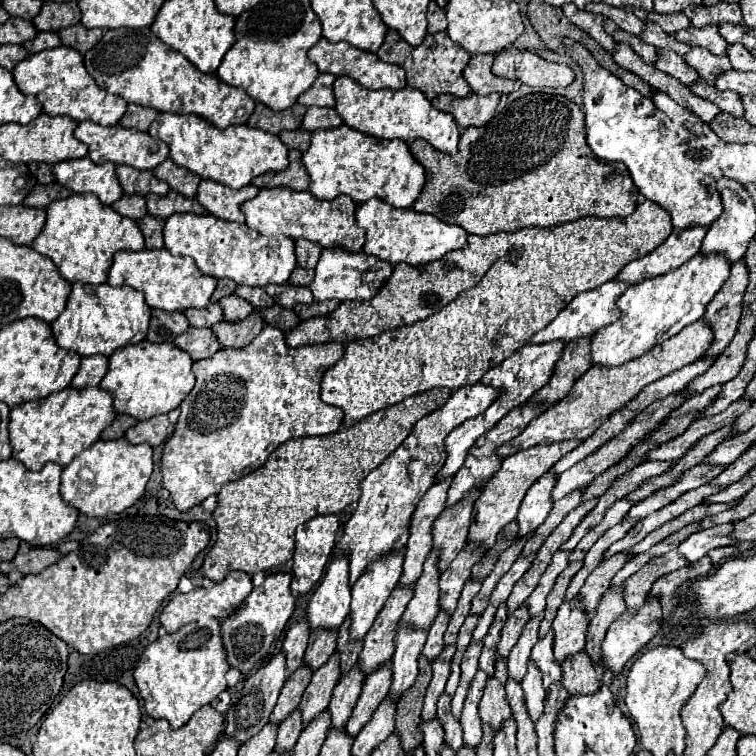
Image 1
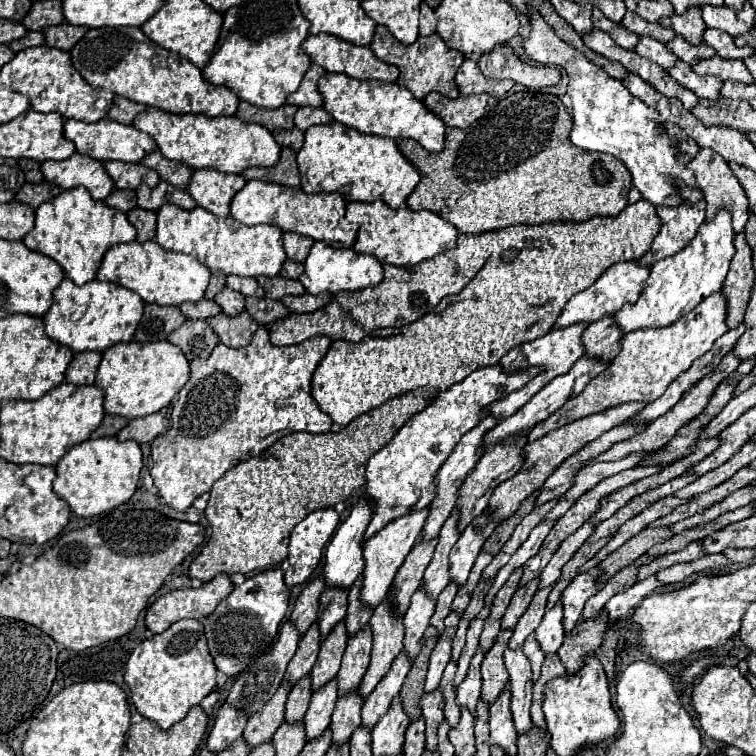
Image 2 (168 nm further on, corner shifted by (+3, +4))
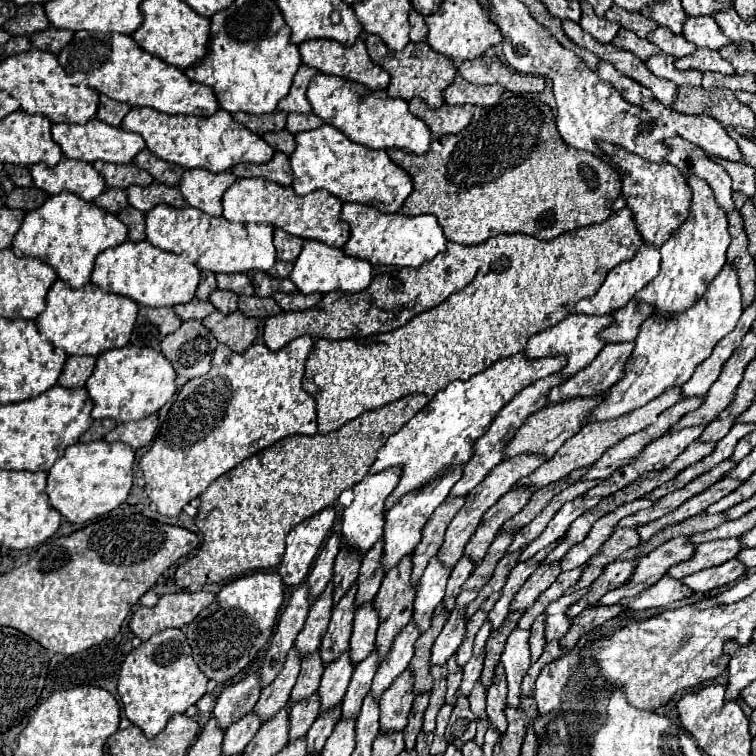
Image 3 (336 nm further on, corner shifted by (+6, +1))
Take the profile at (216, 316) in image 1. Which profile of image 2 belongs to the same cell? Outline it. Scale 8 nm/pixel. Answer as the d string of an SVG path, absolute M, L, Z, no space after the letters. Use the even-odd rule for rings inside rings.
M203 298L199 302L185 302L179 308L185 318L193 318L193 320L207 320L221 312L219 304L215 300L207 300L207 298Z

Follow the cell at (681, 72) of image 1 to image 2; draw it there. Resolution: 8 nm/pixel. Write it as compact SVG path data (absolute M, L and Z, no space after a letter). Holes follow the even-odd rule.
M641 36L635 52L639 56L659 64L663 70L671 70L679 62L679 58L665 44L661 44L661 42L657 42L655 38L649 38L649 36Z

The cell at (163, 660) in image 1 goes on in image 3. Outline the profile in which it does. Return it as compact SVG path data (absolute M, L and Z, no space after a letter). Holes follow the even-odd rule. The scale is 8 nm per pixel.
M164 629L126 655L120 669L120 677L118 677L118 695L124 705L124 715L134 725L138 725L142 733L150 739L164 729L164 725L168 723L172 715L184 713L190 705L194 705L206 693L206 683L208 679L204 677L204 673L198 669L198 665L192 659L192 651L186 641L186 635L180 629Z

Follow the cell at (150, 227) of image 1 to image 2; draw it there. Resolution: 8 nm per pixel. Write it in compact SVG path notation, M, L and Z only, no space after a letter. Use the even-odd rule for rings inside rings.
M133 208L127 214L129 222L137 228L137 240L139 242L147 242L151 238L155 238L155 222L157 222L157 212L151 210L143 210L143 208Z

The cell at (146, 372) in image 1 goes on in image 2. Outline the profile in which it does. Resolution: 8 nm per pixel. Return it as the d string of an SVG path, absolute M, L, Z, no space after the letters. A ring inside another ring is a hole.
M133 340L115 344L103 352L95 384L99 382L105 392L105 412L133 420L147 414L155 414L165 408L175 398L175 394L187 384L189 378L189 360L183 356L181 348L175 348L175 344L169 342L141 344Z

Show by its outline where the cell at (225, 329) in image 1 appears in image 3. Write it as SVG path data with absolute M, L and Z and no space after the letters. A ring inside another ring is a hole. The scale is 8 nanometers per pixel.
M214 311L202 323L212 331L218 343L224 343L236 353L242 353L252 345L258 325L254 317L246 317L240 311L234 311L230 315Z

